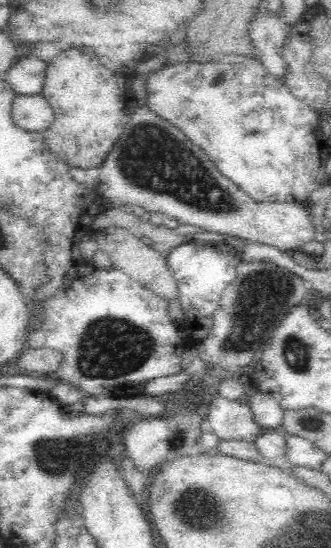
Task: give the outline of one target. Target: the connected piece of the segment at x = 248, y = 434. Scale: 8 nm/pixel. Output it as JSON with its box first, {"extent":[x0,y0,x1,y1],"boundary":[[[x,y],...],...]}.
{"extent":[207,392,265,441],"boundary":[[[218,392],[214,396],[209,403],[207,425],[221,440],[256,441],[265,432],[253,416],[250,392],[233,400]]]}

